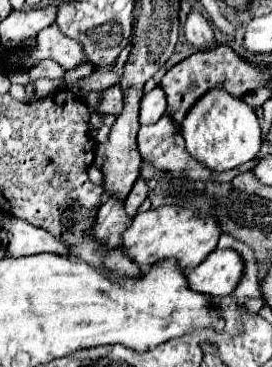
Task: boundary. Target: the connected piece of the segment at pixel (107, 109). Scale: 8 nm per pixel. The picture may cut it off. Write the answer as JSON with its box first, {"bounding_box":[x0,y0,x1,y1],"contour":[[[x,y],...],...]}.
{"bounding_box":[96,85,124,115],"contour":[[[112,85],[108,89],[102,89],[98,93],[98,101],[100,101],[98,107],[96,107],[98,113],[114,113],[114,115],[118,115],[120,109],[122,109],[122,105],[124,105],[120,85]]]}

